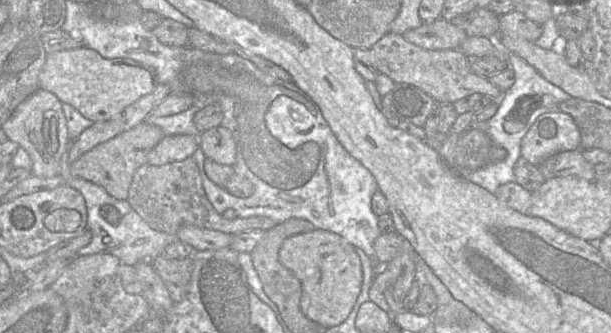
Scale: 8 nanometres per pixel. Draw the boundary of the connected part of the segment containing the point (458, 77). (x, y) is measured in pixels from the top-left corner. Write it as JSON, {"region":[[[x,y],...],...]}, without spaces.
{"region":[[[388,32],[370,50],[379,73],[389,76],[395,83],[406,83],[421,89],[438,104],[453,104],[474,93],[499,100],[504,93],[487,78],[474,74],[470,69],[470,58],[460,49],[427,50],[402,35]]]}

